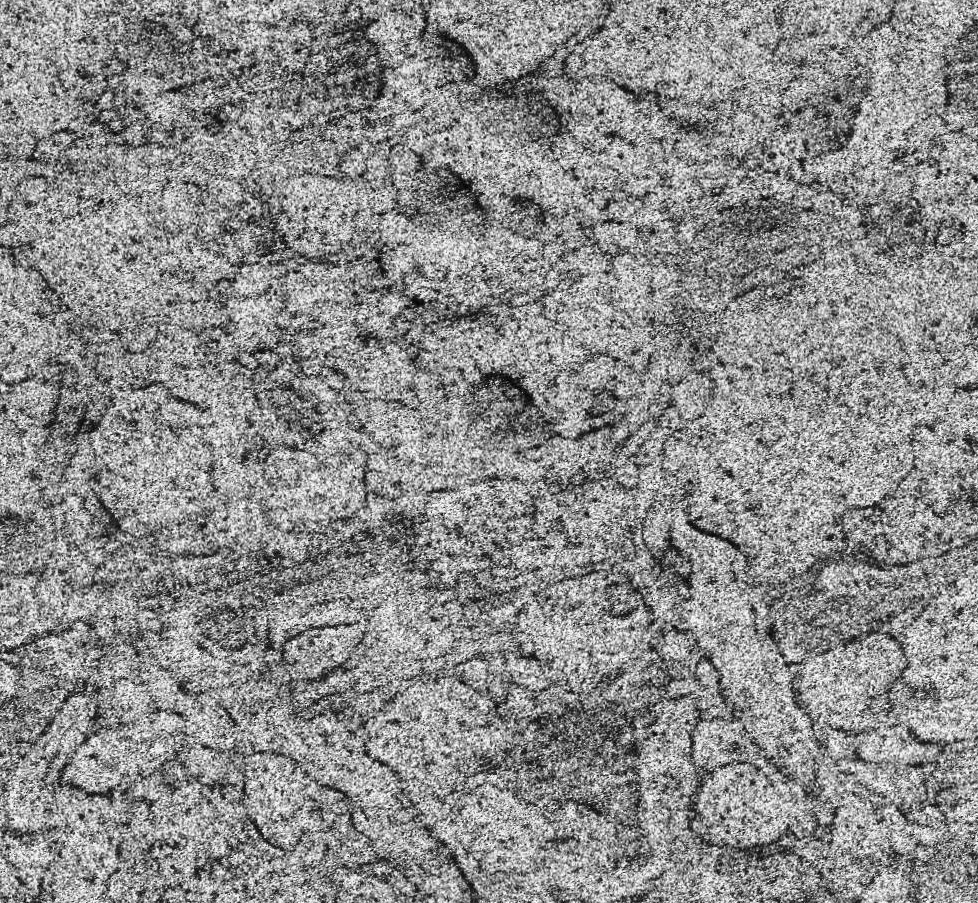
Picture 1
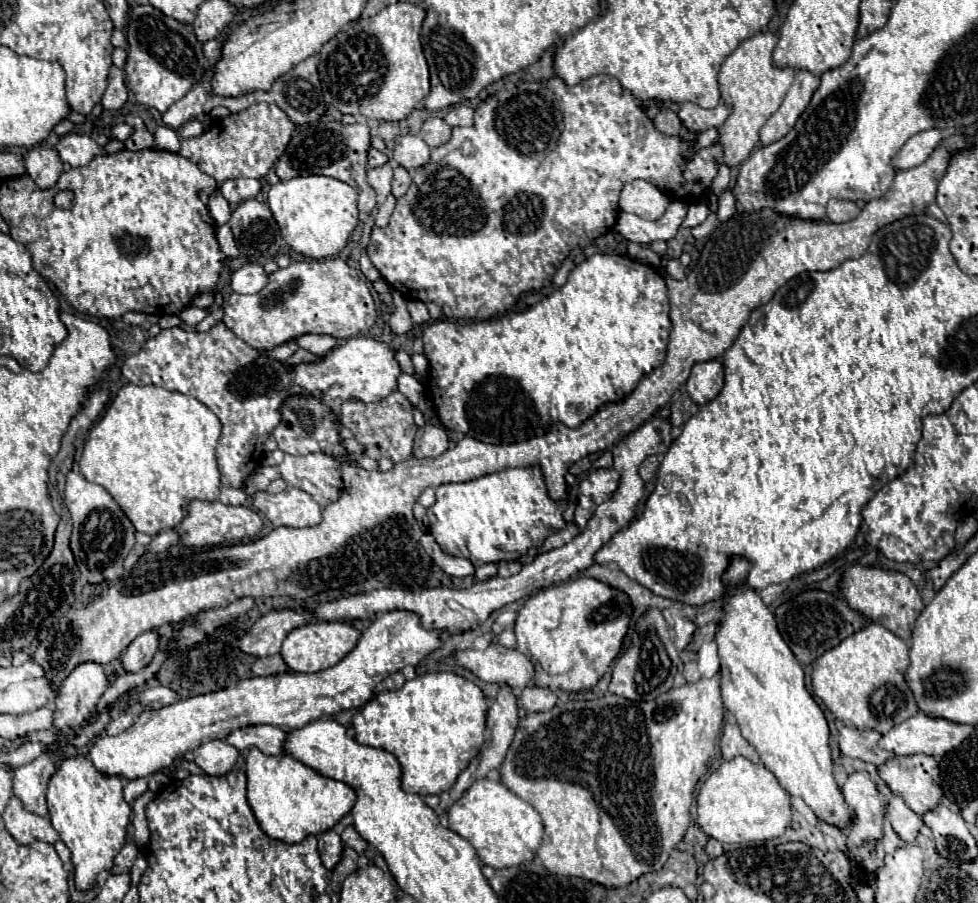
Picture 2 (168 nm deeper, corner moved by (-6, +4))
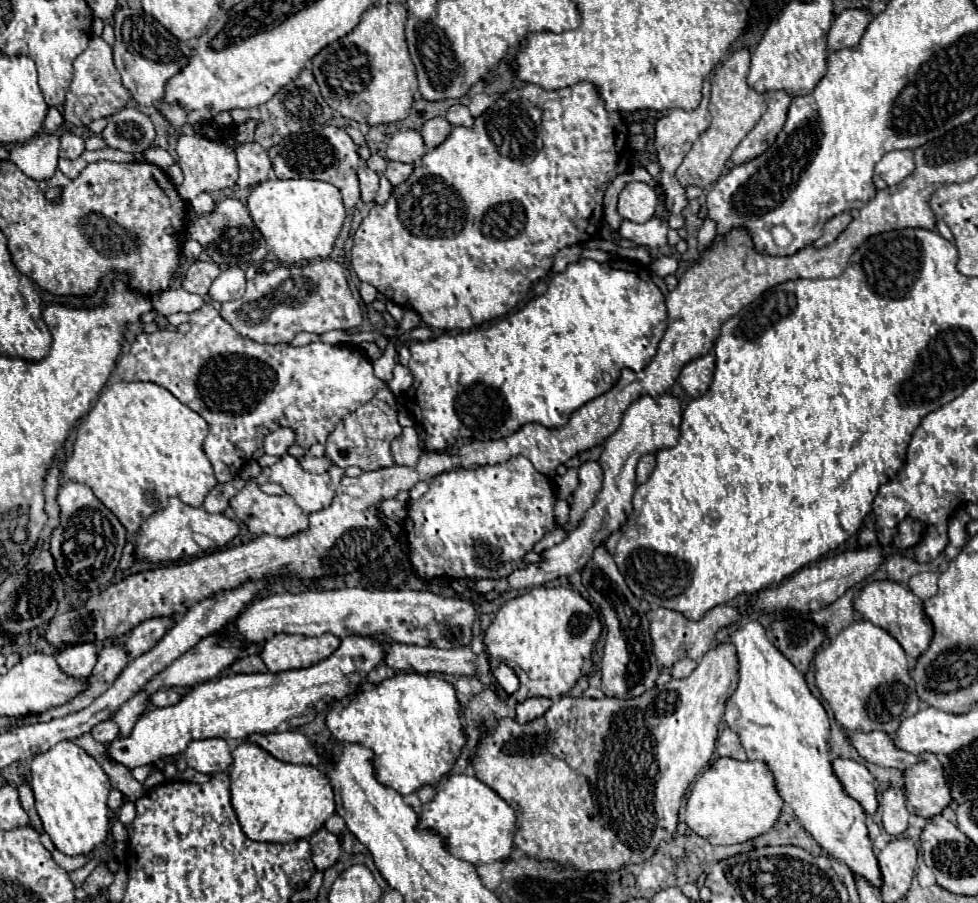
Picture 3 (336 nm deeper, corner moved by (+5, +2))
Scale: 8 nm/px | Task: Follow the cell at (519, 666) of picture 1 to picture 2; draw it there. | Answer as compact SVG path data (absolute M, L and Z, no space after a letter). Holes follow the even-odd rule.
M491 643L485 651L455 651L451 657L457 665L465 667L475 677L487 683L527 687L533 681L533 663L517 649L505 649L499 643Z

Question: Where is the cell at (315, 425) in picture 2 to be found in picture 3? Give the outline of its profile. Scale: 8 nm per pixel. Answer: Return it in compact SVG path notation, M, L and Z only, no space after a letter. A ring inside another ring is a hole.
M280 427L264 437L264 451L266 455L284 455L288 447L294 445L294 429L290 427Z

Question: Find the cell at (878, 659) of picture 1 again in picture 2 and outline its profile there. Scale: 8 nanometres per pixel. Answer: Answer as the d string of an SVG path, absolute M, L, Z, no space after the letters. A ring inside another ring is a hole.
M867 623L813 663L813 691L843 725L885 733L885 727L895 727L919 713L905 681L907 667L907 643L879 623Z

